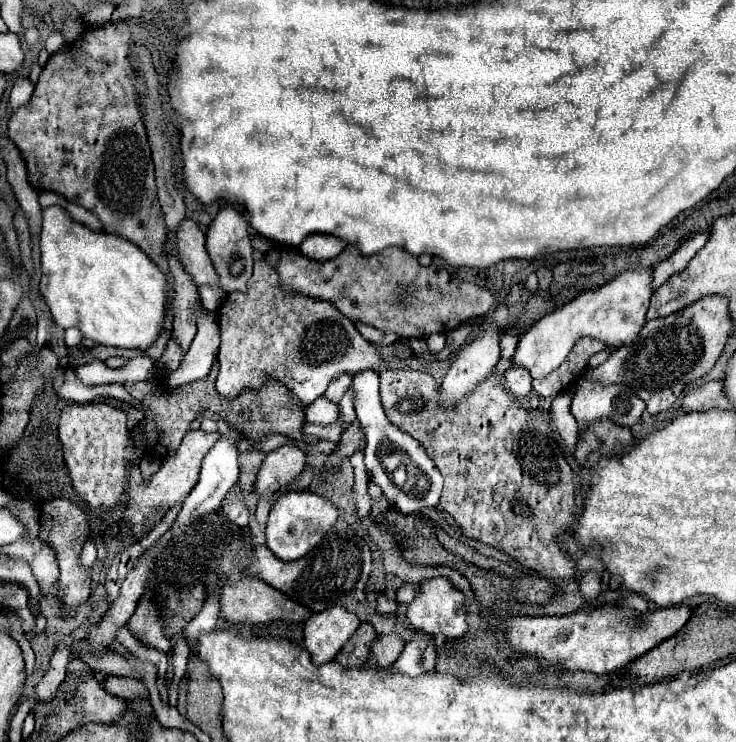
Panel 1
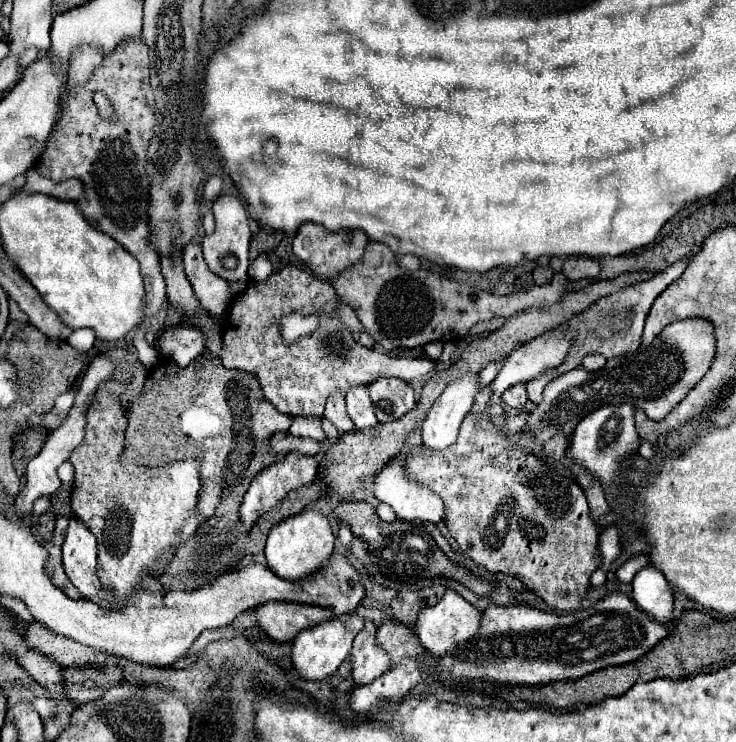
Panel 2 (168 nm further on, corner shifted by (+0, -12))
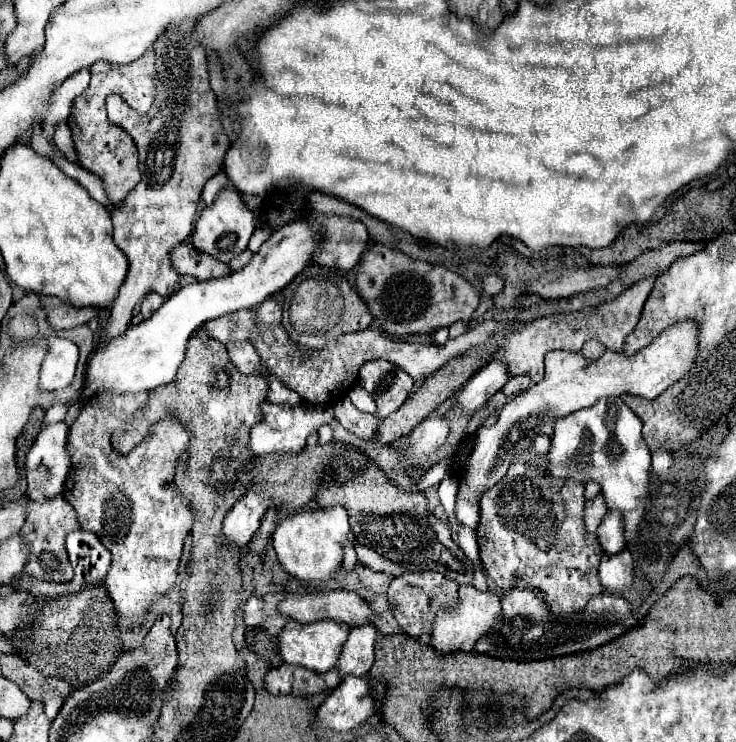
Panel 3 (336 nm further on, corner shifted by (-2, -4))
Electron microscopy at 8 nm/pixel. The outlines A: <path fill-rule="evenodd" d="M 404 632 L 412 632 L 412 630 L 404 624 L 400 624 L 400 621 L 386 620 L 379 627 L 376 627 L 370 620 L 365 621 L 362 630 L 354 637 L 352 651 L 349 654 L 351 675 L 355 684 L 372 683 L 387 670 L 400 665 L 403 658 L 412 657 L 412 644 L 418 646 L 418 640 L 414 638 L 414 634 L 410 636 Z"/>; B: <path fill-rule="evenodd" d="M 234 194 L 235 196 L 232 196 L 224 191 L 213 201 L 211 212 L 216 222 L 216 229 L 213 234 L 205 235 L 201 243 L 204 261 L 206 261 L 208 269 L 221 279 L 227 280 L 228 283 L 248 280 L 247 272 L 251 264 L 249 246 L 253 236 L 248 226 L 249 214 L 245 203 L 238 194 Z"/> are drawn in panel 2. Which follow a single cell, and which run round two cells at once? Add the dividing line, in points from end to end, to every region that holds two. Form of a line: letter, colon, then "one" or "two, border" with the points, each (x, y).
A: two, border (377, 627), (375, 642), (387, 654), (391, 667)
B: one

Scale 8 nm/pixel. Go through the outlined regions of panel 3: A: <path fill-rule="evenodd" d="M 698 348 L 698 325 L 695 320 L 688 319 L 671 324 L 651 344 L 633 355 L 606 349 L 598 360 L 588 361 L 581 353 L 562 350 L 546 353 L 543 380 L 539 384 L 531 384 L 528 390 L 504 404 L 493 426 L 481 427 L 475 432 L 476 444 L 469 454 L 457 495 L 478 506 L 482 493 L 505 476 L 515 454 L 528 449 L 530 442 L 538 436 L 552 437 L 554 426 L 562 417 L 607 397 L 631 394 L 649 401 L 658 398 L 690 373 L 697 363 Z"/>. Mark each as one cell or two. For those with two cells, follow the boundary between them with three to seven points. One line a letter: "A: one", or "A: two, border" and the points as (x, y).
A: one

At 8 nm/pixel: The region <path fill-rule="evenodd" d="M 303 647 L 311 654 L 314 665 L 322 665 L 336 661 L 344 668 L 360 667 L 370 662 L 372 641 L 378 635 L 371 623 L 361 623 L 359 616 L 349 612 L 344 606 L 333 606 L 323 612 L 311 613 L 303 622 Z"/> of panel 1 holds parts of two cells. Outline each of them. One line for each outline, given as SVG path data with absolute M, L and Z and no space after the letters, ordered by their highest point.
M333 606L323 612L311 613L303 622L303 647L311 654L314 665L335 661L338 652L359 628L359 616L344 606Z
M360 623L359 628L352 634L346 645L338 652L336 663L344 668L360 667L370 662L372 653L370 647L372 641L377 639L378 635L371 623Z

